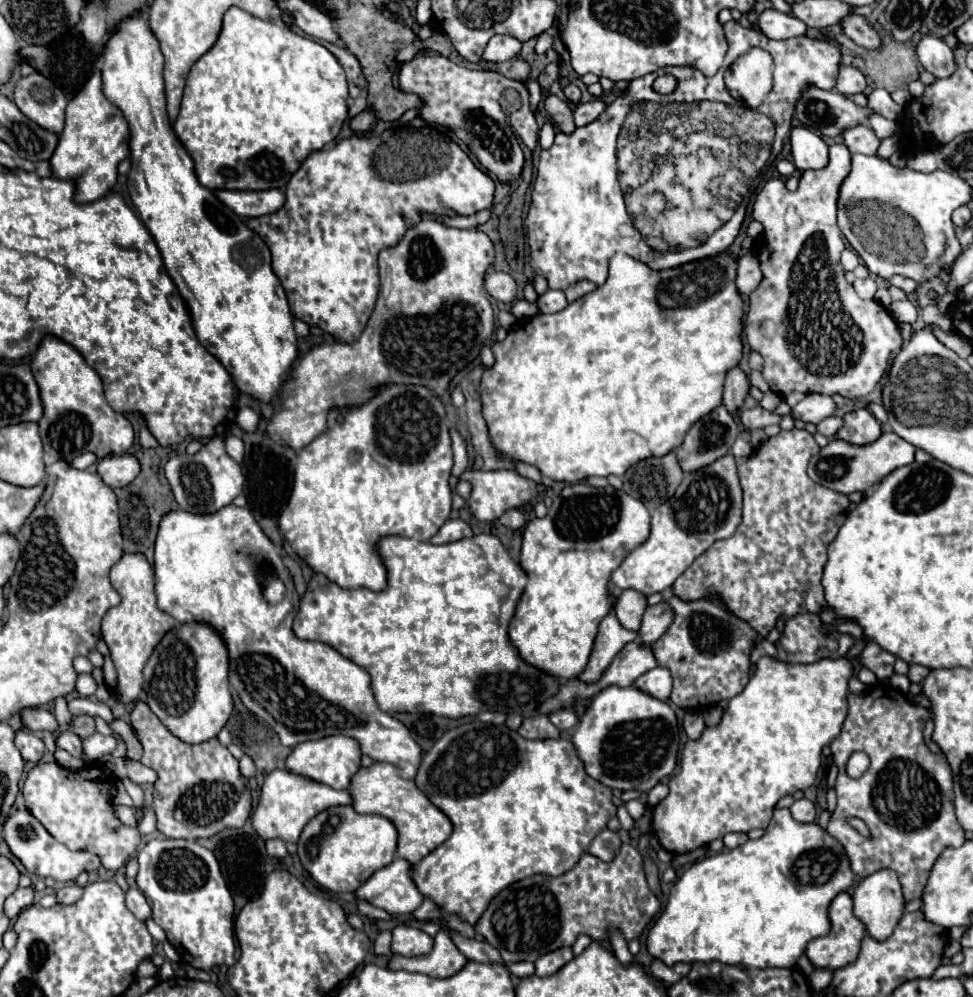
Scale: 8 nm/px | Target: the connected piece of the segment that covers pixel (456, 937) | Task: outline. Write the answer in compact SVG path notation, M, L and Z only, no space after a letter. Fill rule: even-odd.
M451 932L453 942L457 944L457 948L473 962L495 962L495 964L503 964L499 950L495 950L491 944L487 942L479 942L479 940L469 940L463 938L461 934Z

